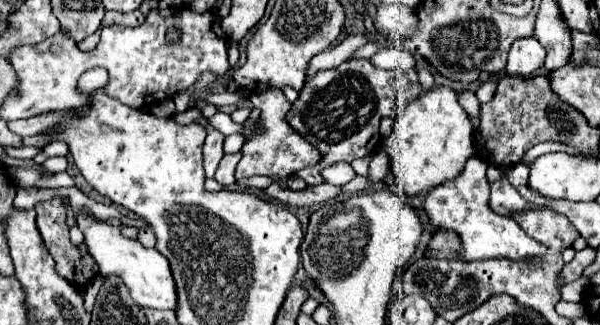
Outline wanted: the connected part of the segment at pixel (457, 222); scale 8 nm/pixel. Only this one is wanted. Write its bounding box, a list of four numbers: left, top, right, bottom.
[423,157,545,261]

